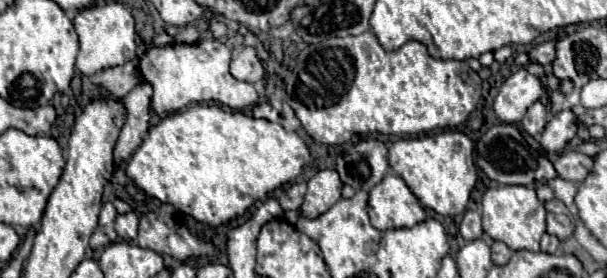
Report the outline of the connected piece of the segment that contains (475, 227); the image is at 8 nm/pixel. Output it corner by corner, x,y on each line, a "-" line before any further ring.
466,210
462,224
460,224
460,234
464,240
476,240
482,238
482,220
476,210

